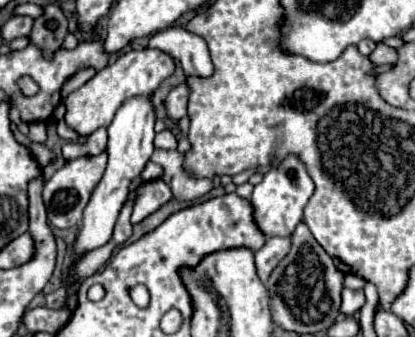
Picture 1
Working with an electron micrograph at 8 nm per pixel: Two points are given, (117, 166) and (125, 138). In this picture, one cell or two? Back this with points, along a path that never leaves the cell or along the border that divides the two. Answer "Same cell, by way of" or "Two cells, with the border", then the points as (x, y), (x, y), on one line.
Same cell, by way of (119, 156)

